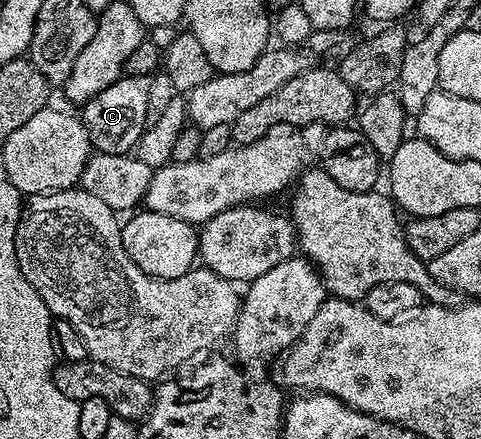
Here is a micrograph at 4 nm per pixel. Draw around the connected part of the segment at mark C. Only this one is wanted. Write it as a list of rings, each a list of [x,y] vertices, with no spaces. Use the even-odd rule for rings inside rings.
[[[122,75],[107,90],[95,94],[80,109],[81,121],[89,135],[90,145],[97,152],[119,154],[132,153],[137,147],[137,140],[144,134],[147,122],[147,97],[150,94],[150,77]]]

